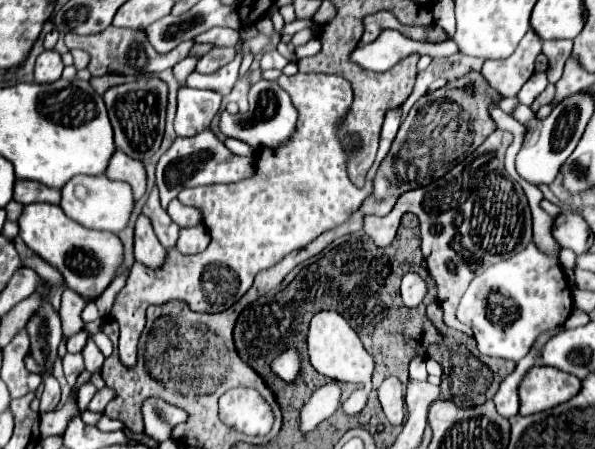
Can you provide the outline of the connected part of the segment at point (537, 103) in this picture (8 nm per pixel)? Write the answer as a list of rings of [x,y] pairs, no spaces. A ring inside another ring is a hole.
[[[549,83],[549,85],[547,85],[547,89],[545,89],[539,97],[535,97],[534,102],[530,106],[531,109],[534,112],[537,112],[541,107],[547,105],[547,103],[553,99],[553,95],[555,95],[555,87]]]

